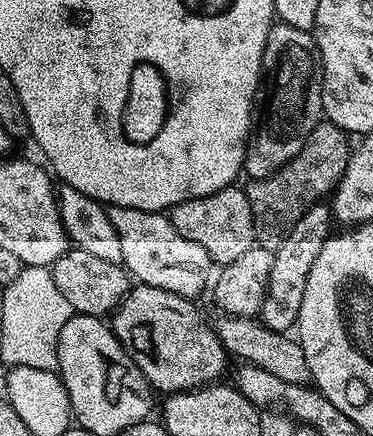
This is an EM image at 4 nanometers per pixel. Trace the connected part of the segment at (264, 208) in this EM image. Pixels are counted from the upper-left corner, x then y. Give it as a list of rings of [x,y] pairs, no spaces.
[[[321,122],[311,131],[305,146],[301,146],[299,153],[285,166],[281,166],[281,170],[277,170],[269,178],[251,180],[249,186],[246,185],[258,247],[272,250],[279,248],[281,242],[285,242],[289,230],[293,230],[293,226],[301,222],[301,214],[334,193],[345,174],[353,149],[352,142],[347,140],[350,140],[348,133],[342,128],[330,122]]]

